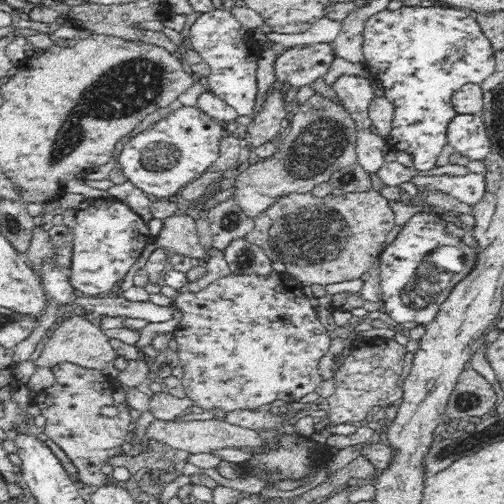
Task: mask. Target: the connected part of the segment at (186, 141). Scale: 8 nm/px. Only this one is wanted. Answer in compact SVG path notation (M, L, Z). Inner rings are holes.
M184 106L148 126L123 144L117 160L126 181L146 194L168 199L188 183L198 180L218 158L222 123L210 118L196 106Z

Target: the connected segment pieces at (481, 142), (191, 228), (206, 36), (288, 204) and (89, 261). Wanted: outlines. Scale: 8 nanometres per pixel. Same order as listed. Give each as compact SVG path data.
M456 114L447 128L447 144L470 160L486 158L491 142L482 115Z
M185 214L164 218L155 231L156 244L168 253L202 259L209 254L209 249L201 244L195 222Z
M224 8L202 13L190 30L191 46L208 62L211 71L207 76L209 92L220 97L234 108L239 116L251 116L258 82L256 62L261 51L250 30L241 26L237 18Z
M372 188L339 196L330 194L317 197L311 192L280 195L270 208L256 215L253 221L254 228L243 238L258 245L268 259L282 268L283 274L293 276L305 287L312 284L336 284L360 278L364 272L368 272L373 262L378 260L378 250L382 249L386 235L395 225L389 200Z
M111 197L90 198L86 204L86 208L76 210L69 281L83 295L106 296L132 270L134 262L149 243L153 228L121 200Z

